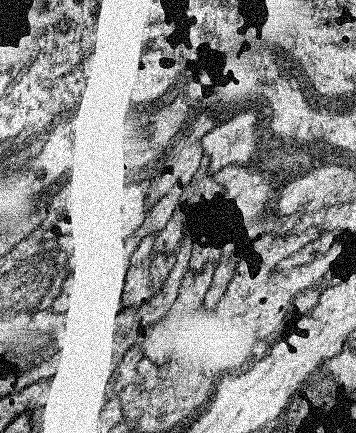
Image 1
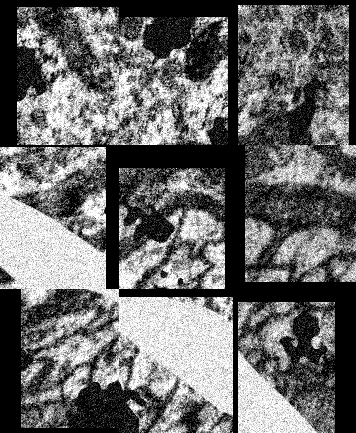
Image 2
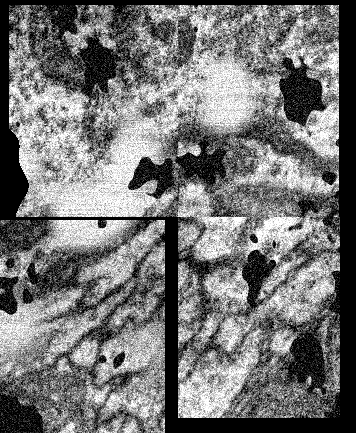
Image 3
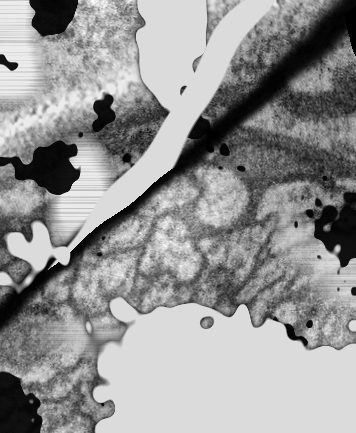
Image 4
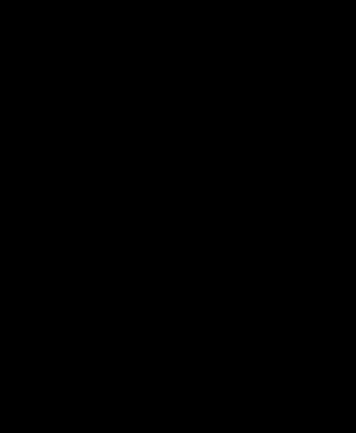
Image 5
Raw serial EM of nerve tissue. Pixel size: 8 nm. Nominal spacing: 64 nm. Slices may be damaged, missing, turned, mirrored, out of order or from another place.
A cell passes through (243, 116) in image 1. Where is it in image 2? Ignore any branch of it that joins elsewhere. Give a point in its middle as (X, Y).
(202, 226)

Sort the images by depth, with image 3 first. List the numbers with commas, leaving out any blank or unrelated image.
3, 2, 4, 1

